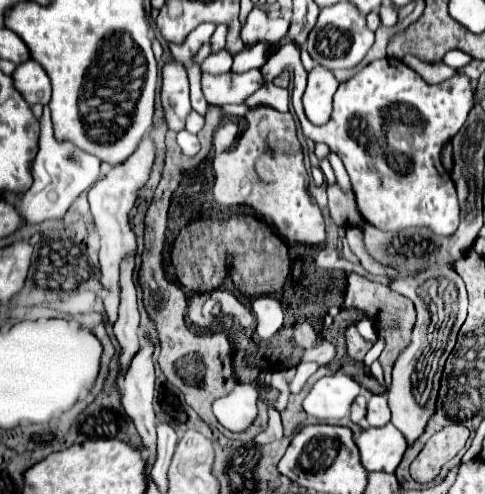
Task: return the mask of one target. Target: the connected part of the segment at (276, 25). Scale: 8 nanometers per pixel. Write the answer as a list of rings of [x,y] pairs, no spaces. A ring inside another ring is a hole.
[[[255,6],[251,10],[251,14],[247,16],[247,24],[241,30],[241,40],[247,46],[255,46],[255,44],[275,44],[279,42],[279,38],[283,38],[287,34],[287,20],[283,18],[269,18],[267,12],[259,6]]]

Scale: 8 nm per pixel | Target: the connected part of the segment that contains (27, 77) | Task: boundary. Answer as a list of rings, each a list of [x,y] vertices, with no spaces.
[[[29,60],[17,66],[13,74],[17,90],[25,94],[25,100],[29,104],[47,104],[51,100],[51,82],[47,72],[37,60]]]

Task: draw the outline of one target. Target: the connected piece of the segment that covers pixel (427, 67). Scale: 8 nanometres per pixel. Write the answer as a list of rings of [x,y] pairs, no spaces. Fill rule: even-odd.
[[[405,56],[403,62],[413,68],[425,82],[431,82],[431,84],[439,84],[443,82],[445,78],[451,78],[455,74],[453,68],[445,66],[443,62],[437,62],[437,64],[427,64],[427,62],[421,62],[419,58],[415,56]]]

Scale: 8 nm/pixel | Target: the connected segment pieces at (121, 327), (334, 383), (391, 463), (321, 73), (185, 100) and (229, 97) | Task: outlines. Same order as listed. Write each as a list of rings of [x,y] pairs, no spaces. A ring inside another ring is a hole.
[[[131,252],[121,262],[121,302],[119,302],[119,316],[113,324],[113,332],[123,348],[119,362],[125,366],[133,352],[139,350],[139,310],[137,310],[137,286],[133,282],[135,274],[135,252]]]
[[[337,372],[313,384],[311,392],[303,400],[303,408],[317,420],[343,420],[349,418],[351,404],[361,394],[367,394],[367,390],[355,378]]]
[[[393,424],[365,428],[355,442],[361,452],[361,464],[367,472],[395,472],[407,450],[405,436]]]
[[[315,66],[309,72],[307,90],[303,94],[303,106],[305,106],[305,114],[309,122],[317,126],[329,122],[329,116],[333,112],[333,94],[337,86],[339,82],[329,68]]]
[[[165,62],[163,66],[163,88],[161,102],[165,108],[165,120],[171,130],[185,130],[185,118],[191,112],[189,82],[185,68],[179,62]]]
[[[233,70],[221,76],[221,106],[223,104],[241,104],[251,94],[255,94],[263,86],[263,78],[259,70],[249,70],[237,74]]]

